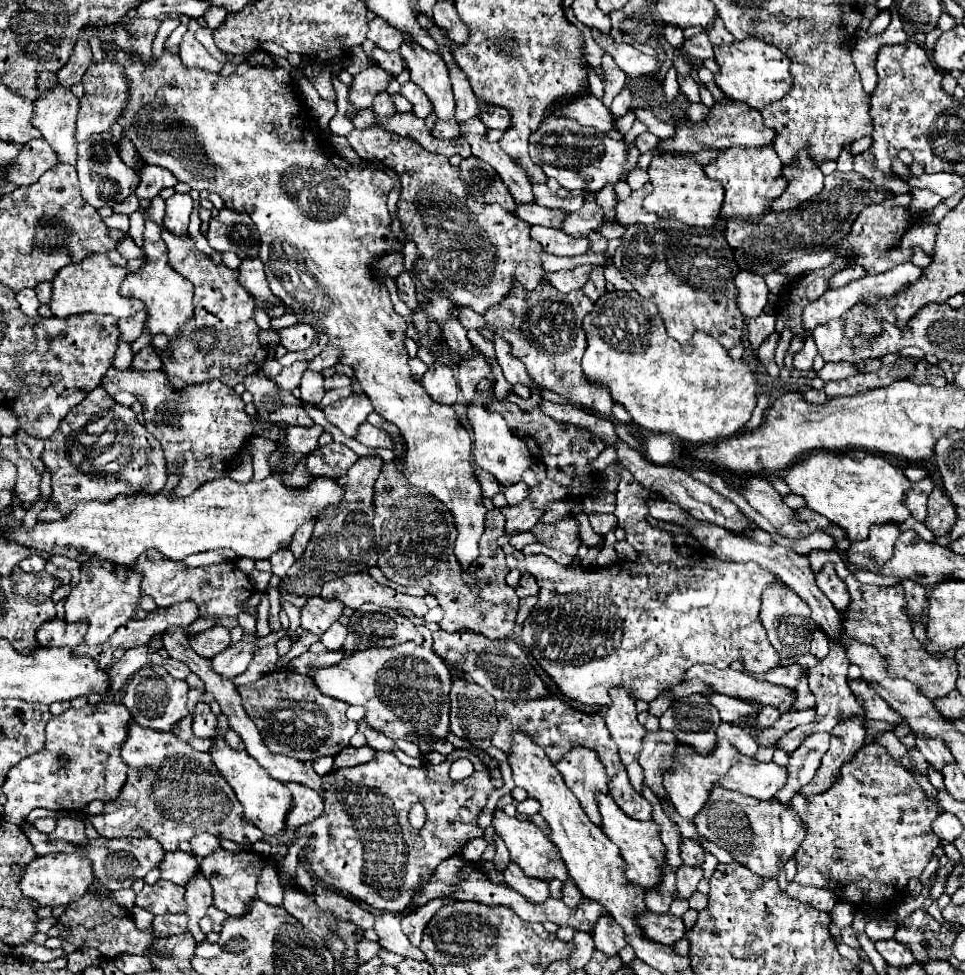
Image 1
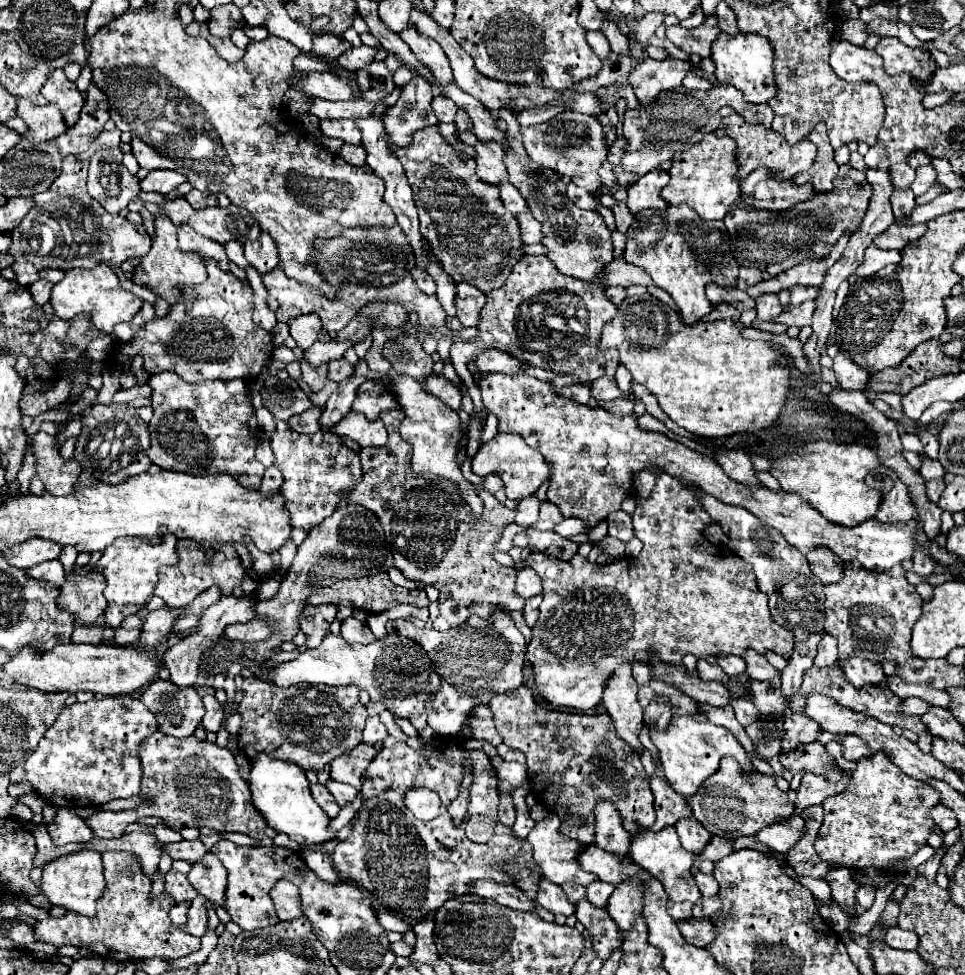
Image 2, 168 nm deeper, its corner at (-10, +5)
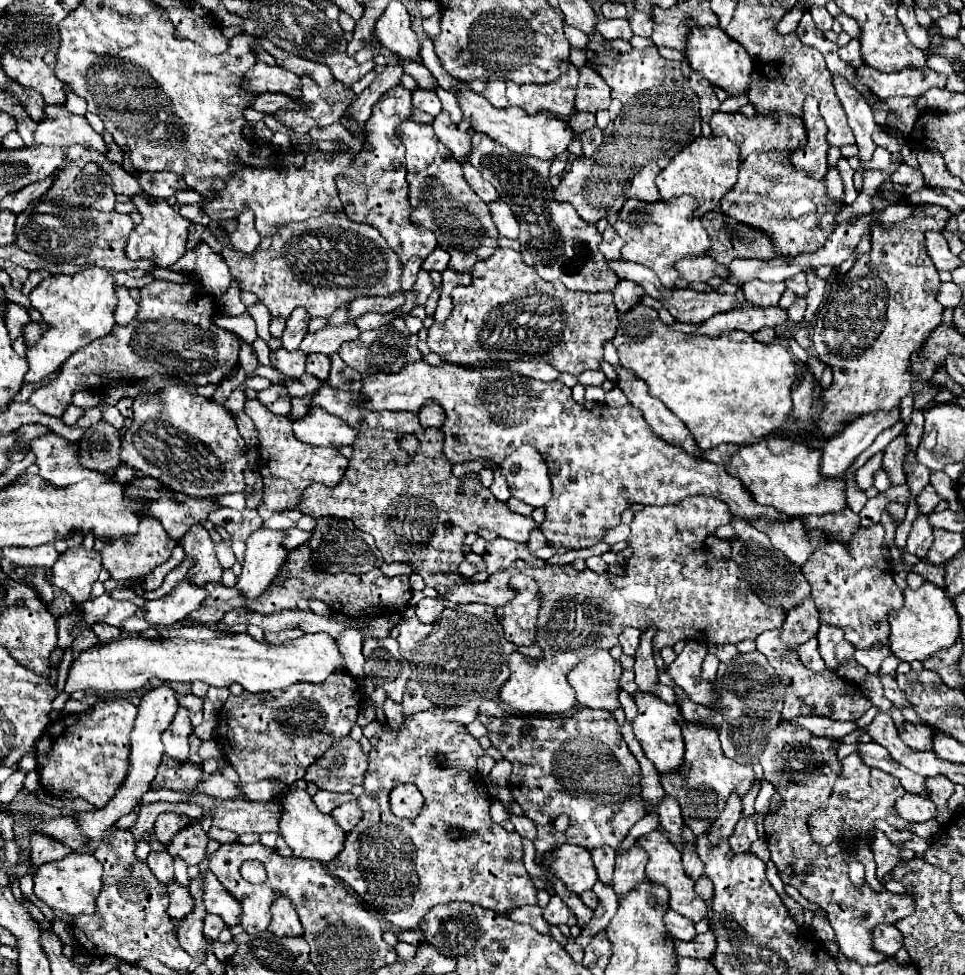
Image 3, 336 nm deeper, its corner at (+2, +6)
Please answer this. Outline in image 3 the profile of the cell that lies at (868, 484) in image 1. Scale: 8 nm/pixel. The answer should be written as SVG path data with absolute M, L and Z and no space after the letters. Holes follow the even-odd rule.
M762 439L754 445L744 445L730 459L726 471L738 477L752 499L760 505L774 507L778 513L788 517L808 517L824 513L840 513L844 503L844 479L824 479L820 473L822 453L808 449L802 443L790 439Z

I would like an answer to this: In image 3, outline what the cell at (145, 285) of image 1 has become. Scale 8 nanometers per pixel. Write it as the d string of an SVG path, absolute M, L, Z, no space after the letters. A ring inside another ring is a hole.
M136 193L130 199L132 199L134 207L138 209L138 213L142 215L142 221L130 233L130 239L128 239L128 245L126 245L126 255L130 259L152 259L160 267L170 267L172 263L176 263L186 253L190 219L182 217L180 213L176 213L168 205L166 199L148 197L146 193Z

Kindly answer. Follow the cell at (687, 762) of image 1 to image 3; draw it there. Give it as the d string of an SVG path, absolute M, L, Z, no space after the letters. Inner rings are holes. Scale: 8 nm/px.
M636 691L632 697L638 707L638 715L632 721L632 727L634 727L636 739L640 741L640 745L644 749L644 755L654 763L654 767L660 773L668 773L668 771L680 767L682 759L684 759L684 743L682 743L680 725L676 723L676 717L680 713L678 707L668 705L660 697L656 697L652 693L644 693L644 691Z

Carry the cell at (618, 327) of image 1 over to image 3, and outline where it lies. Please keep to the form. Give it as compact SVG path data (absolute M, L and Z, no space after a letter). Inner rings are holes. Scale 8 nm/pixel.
M646 305L634 307L620 317L620 325L614 337L620 365L632 369L650 387L652 397L660 399L676 417L684 421L696 439L700 449L712 449L720 443L750 445L760 437L784 429L792 415L792 383L796 383L796 361L784 345L758 343L750 333L726 333L720 337L688 337L684 333L670 331L658 319L658 311Z

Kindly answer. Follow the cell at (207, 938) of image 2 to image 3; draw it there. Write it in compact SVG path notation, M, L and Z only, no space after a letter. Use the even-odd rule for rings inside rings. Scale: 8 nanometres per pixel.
M174 857L174 877L178 883L182 885L188 885L190 883L190 877L188 877L188 865L184 865L184 861L180 857Z

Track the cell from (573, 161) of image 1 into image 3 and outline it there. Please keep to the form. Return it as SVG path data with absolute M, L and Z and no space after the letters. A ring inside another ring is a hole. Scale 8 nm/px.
M460 81L454 87L454 97L458 99L458 105L464 113L464 119L468 119L472 123L474 131L486 133L496 143L506 145L512 153L532 155L532 157L538 157L538 159L550 159L552 161L566 149L566 145L574 137L574 131L566 121L550 117L548 113L526 113L520 107L496 109L496 107L490 105L490 101L484 95L468 89L468 85L464 81Z

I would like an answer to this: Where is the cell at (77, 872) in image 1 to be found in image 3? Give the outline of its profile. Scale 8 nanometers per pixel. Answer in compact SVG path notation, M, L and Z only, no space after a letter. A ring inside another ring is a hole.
M70 853L60 863L42 865L34 875L34 893L50 909L68 915L92 915L96 911L96 897L102 889L102 865L92 853ZM60 865L60 867L58 867Z

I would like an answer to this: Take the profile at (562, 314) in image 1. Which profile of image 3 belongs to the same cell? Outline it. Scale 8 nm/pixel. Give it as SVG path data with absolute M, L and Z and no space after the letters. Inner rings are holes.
M496 249L492 257L478 261L472 267L472 283L468 287L454 287L452 305L448 319L428 329L430 351L438 353L444 361L470 361L474 349L468 345L486 345L486 359L492 361L546 361L560 373L568 373L568 363L586 363L586 369L600 369L602 343L612 339L618 329L612 293L576 293L560 285L560 281L544 281L514 249ZM448 345L456 345L456 349L452 351Z

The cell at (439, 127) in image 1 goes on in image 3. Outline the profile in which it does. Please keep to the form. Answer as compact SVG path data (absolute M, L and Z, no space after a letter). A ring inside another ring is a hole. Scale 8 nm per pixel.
M414 89L412 91L412 105L420 111L430 113L432 117L442 111L440 99L436 97L436 93L430 93L430 91L424 91L424 89Z

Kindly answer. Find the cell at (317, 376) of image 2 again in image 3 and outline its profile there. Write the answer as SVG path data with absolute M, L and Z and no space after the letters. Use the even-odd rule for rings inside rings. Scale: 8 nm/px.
M272 349L270 359L276 369L280 369L286 377L302 377L304 375L304 353L298 351L286 351L286 349Z

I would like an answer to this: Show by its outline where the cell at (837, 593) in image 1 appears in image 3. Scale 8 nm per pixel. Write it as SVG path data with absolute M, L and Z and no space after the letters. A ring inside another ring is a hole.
M800 517L792 519L792 521L766 521L756 519L756 521L748 521L752 527L756 527L758 531L766 533L774 545L774 549L782 551L794 565L802 567L804 561L812 555L812 545L808 543L808 537L804 533L804 525L800 521Z

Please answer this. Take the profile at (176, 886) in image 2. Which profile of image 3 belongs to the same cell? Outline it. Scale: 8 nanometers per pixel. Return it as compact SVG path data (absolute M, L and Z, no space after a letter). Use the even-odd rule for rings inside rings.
M152 851L146 859L148 867L152 869L152 873L156 875L158 881L168 883L170 879L174 879L174 869L172 869L172 857L168 851Z

